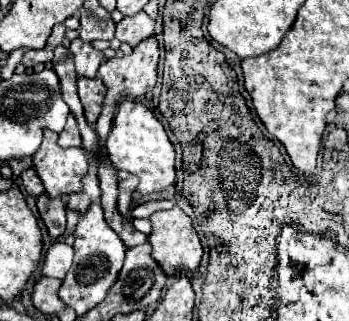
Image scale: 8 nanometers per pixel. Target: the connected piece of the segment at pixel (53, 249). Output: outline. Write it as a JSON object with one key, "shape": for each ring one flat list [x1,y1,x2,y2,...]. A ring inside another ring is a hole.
{"shape":[[53,242,41,264,41,276,51,276,51,278,63,278,67,270,73,264,73,248,65,242]]}

